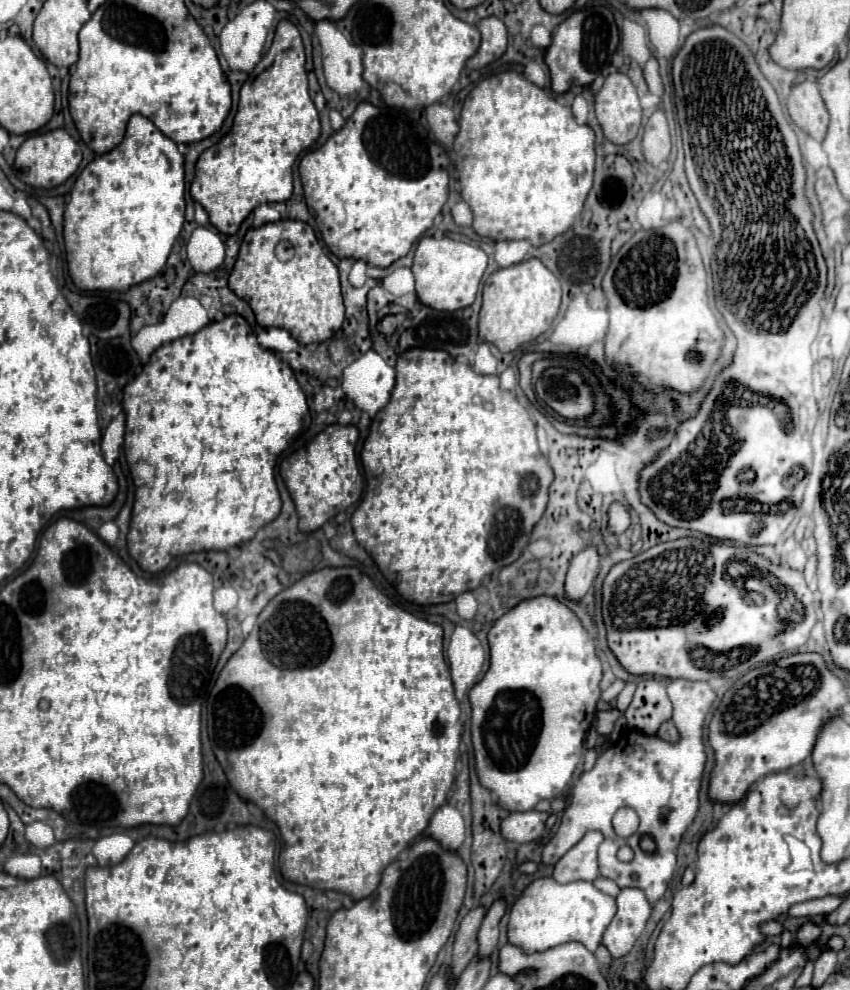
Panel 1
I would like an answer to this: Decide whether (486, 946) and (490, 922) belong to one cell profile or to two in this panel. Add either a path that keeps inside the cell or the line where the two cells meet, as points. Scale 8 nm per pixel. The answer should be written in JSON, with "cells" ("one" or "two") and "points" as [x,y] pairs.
{"cells":"one","points":[[486,934]]}

